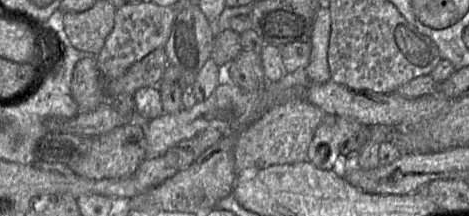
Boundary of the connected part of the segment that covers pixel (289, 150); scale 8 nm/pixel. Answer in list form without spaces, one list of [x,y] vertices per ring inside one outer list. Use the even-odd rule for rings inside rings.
[[[291,100],[275,106],[239,132],[235,146],[236,176],[272,165],[295,164],[307,159],[308,148],[325,113],[307,100]]]

